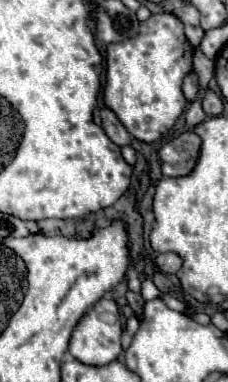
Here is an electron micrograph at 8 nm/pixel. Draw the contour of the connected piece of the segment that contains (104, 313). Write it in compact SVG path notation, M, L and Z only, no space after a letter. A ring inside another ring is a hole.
M103 298L91 308L91 312L73 330L73 338L71 338L71 344L69 344L69 354L75 360L79 360L81 364L105 366L105 364L117 360L117 356L121 354L121 332L123 332L123 326L121 326L119 308L109 298Z

